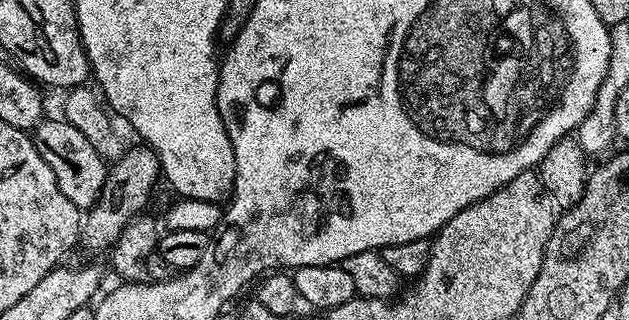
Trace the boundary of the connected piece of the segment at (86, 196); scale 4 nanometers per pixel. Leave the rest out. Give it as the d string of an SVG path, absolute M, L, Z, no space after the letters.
M44 119L39 122L33 133L35 146L41 159L49 163L49 171L53 171L57 179L57 187L65 191L67 198L80 211L93 209L103 195L103 184L109 168L108 162L94 149L93 143L89 143L89 139L85 139L85 135L77 131L77 127L73 127L65 119L58 120Z

